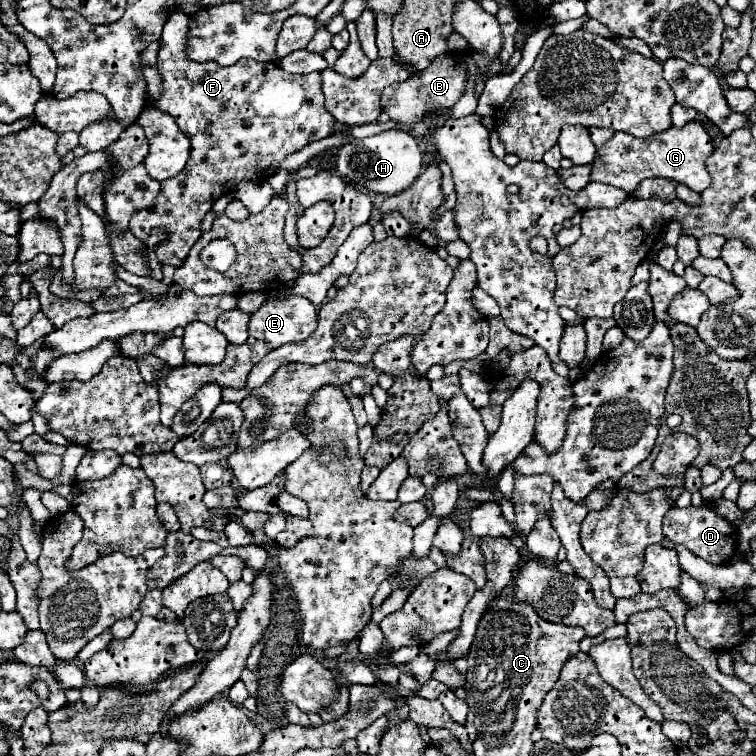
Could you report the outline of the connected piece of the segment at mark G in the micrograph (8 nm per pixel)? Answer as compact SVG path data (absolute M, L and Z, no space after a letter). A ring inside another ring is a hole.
M688 122L684 128L672 126L652 138L634 138L626 132L616 132L606 144L598 146L596 158L592 162L590 180L622 188L626 194L632 194L638 184L646 178L672 178L680 184L686 184L694 192L702 192L710 186L710 174L706 170L706 158L714 152L712 138L700 122Z

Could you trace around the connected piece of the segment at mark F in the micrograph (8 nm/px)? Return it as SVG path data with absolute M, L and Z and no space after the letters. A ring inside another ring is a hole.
M174 12L168 18L160 44L162 48L158 52L158 70L164 78L164 92L156 102L150 102L150 106L160 108L176 118L180 130L192 140L192 154L186 162L186 168L178 176L162 182L162 190L156 198L156 204L150 210L140 210L136 212L136 216L132 216L130 232L144 242L148 240L148 232L152 232L152 228L164 228L168 232L168 240L160 244L156 256L160 256L160 264L170 264L178 268L188 256L194 242L202 236L202 220L220 196L234 190L240 182L256 182L270 178L280 168L286 156L298 152L310 142L330 136L334 132L336 120L324 108L320 72L296 76L282 72L272 62L240 60L240 64L224 68L212 60L204 64L188 60L188 16L184 12Z

